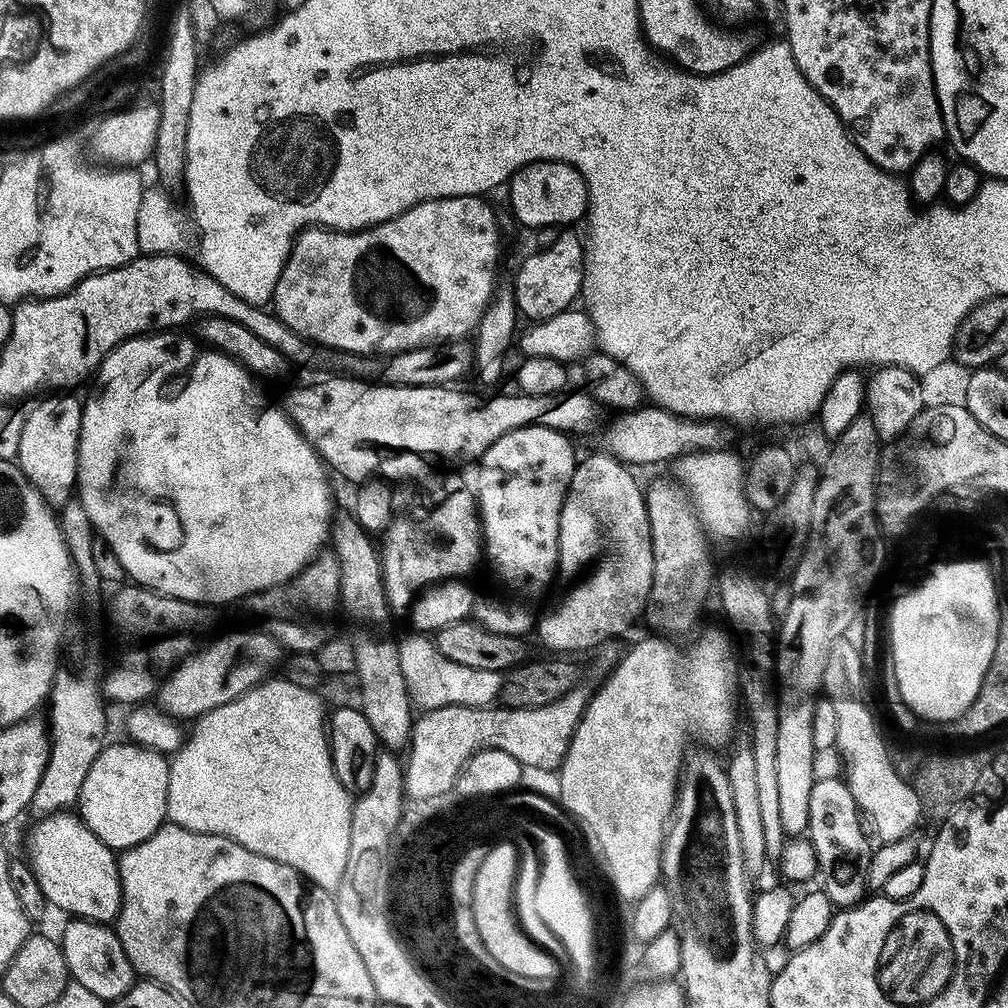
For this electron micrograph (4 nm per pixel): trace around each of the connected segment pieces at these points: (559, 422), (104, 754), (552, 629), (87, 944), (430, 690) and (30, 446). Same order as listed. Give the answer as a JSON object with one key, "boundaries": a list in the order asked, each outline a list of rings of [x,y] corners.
{"boundaries":[[[[352,374],[337,375],[321,384],[290,389],[284,396],[282,407],[332,472],[357,482],[383,478],[388,482],[412,480],[425,486],[447,468],[460,468],[471,460],[472,463],[479,461],[491,444],[516,428],[542,422],[548,428],[573,434],[590,432],[602,422],[602,405],[587,390],[565,390],[557,396],[492,396],[489,400],[480,401],[474,393],[463,392],[460,386],[398,385],[385,382],[367,384],[367,379]]],[[[112,742],[101,750],[86,774],[78,801],[78,815],[85,826],[113,850],[146,842],[168,820],[169,757],[141,744],[123,743]]],[[[597,450],[593,456],[585,460],[583,457],[577,463],[570,478],[558,532],[558,576],[561,581],[564,579],[564,593],[556,608],[550,609],[545,616],[543,613],[538,620],[540,640],[556,651],[553,653],[572,654],[568,652],[599,649],[612,642],[615,636],[622,635],[636,619],[641,619],[652,581],[652,539],[642,484],[628,472],[631,472],[629,465],[620,463],[603,450]]],[[[72,918],[67,922],[64,933],[58,936],[58,943],[66,958],[69,977],[75,983],[86,986],[90,994],[98,994],[98,998],[105,1002],[122,1000],[132,988],[138,973],[130,958],[126,958],[126,950],[122,950],[122,942],[115,931],[109,925],[98,924],[94,920]]],[[[412,634],[399,641],[400,665],[404,681],[408,683],[410,696],[421,709],[441,708],[457,704],[471,708],[487,708],[495,705],[500,699],[505,673],[494,670],[474,670],[458,662],[450,662],[446,654],[437,650],[435,643],[427,635]]],[[[48,394],[41,404],[36,404],[24,417],[22,443],[18,446],[16,460],[24,477],[44,496],[44,501],[61,506],[73,499],[78,466],[80,427],[84,413],[81,401],[72,394]]]]}

